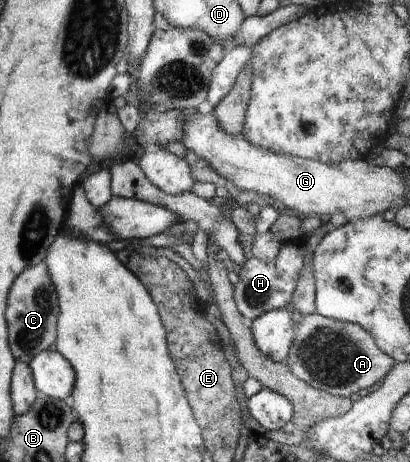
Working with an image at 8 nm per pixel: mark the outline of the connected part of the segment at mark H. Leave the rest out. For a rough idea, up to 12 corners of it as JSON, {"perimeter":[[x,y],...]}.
{"perimeter":[[251,256],[242,264],[234,299],[253,320],[285,309],[295,280],[275,263]]}

